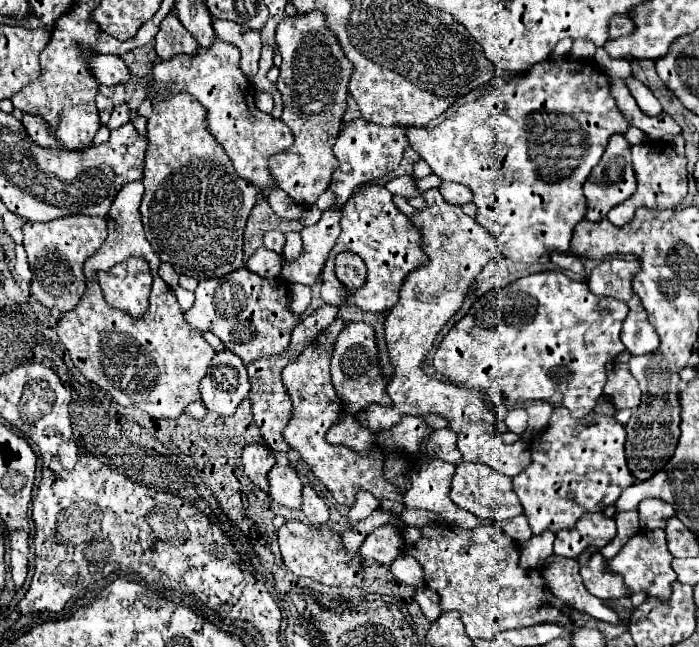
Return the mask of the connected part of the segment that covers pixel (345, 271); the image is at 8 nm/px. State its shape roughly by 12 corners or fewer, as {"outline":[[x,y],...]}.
{"outline":[[341,252],[337,278],[355,290],[365,282],[365,264],[357,254]]}

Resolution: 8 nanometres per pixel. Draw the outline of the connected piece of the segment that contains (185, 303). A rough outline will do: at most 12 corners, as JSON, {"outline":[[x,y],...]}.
{"outline":[[175,286],[173,292],[179,300],[183,312],[193,304],[195,296],[181,286]]}

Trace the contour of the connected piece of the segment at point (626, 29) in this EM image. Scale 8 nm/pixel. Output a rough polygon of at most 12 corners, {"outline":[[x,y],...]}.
{"outline":[[615,16],[609,22],[611,38],[635,32],[633,20]]}

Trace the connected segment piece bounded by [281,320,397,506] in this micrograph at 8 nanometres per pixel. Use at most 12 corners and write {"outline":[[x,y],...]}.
{"outline":[[343,320],[281,372],[287,444],[339,504],[359,490],[395,500],[381,450],[325,442],[341,414],[329,360]]}

